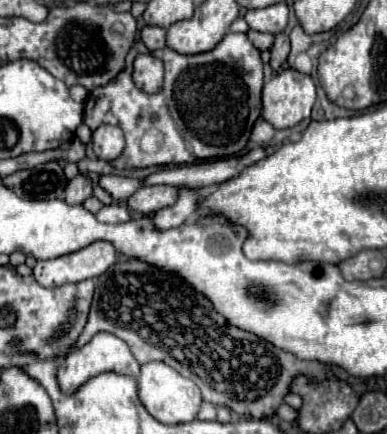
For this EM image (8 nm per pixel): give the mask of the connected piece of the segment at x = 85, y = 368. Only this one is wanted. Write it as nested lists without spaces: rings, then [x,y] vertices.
[[[99,332],[97,336],[91,338],[91,342],[87,342],[85,346],[77,348],[77,350],[71,350],[63,362],[63,366],[59,368],[57,372],[57,378],[59,378],[59,386],[63,392],[71,394],[75,392],[81,384],[85,384],[89,378],[101,374],[101,372],[119,372],[119,374],[125,374],[125,376],[139,376],[139,364],[137,364],[137,358],[133,356],[131,348],[117,336],[109,334],[109,332]]]

